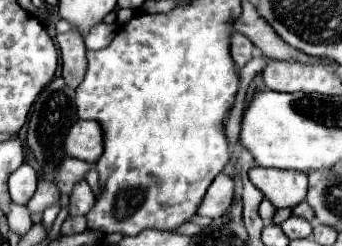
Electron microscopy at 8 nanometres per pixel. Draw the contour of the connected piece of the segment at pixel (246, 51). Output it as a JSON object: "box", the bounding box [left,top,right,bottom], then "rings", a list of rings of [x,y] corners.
{"box":[231,33,255,67],"rings":[[[235,33],[231,39],[231,55],[237,67],[243,67],[247,61],[251,61],[255,51],[255,45],[241,33]]]}

